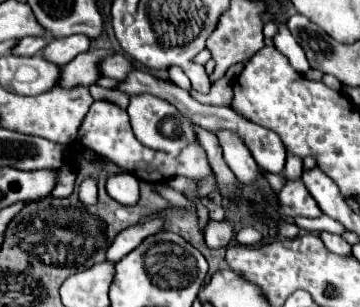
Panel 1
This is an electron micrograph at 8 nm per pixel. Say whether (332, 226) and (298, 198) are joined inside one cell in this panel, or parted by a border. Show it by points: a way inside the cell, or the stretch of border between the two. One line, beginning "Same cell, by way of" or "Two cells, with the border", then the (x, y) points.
Two cells, with the border (295, 219), (296, 217), (318, 218), (319, 216), (324, 215)

